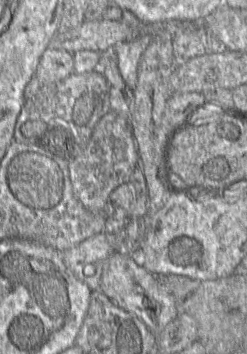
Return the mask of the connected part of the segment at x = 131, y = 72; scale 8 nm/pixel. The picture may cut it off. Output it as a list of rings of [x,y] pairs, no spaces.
[[[142,34],[134,40],[118,42],[113,46],[117,55],[119,72],[127,86],[133,91],[138,80],[140,58],[151,39],[152,37],[149,34]]]

